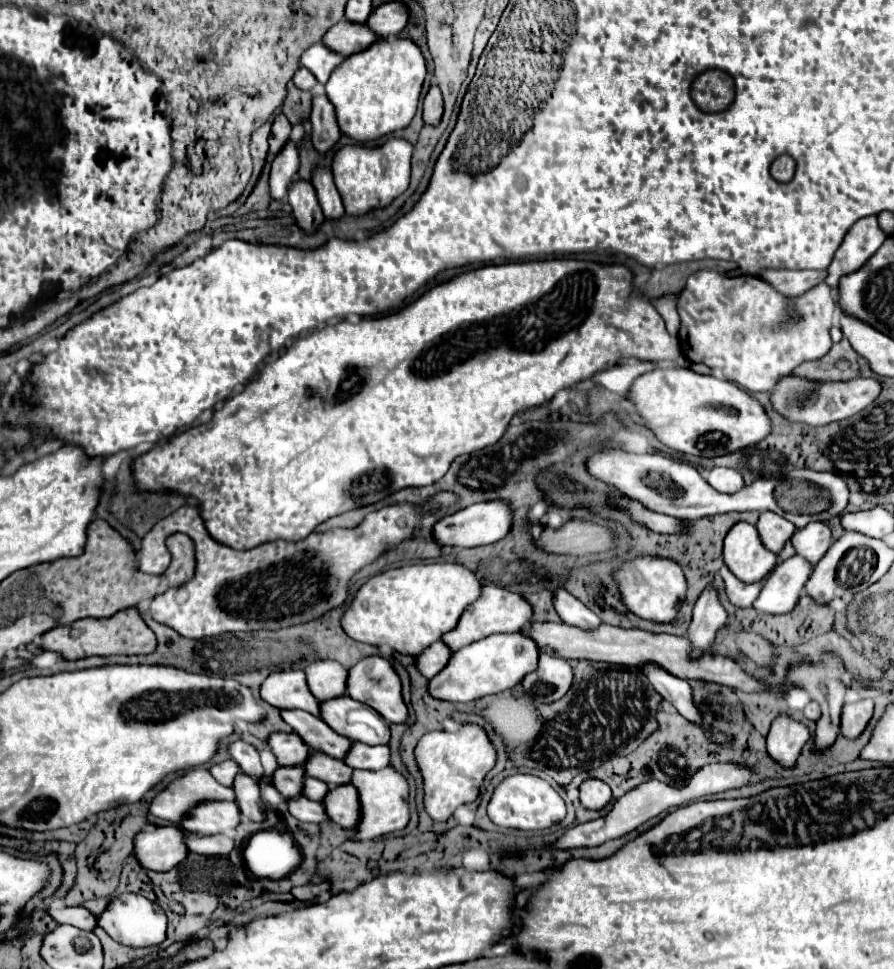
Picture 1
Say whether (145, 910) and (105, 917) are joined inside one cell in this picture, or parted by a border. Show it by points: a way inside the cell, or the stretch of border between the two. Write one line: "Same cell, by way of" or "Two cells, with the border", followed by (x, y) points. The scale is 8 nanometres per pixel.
Same cell, by way of (125, 916)

